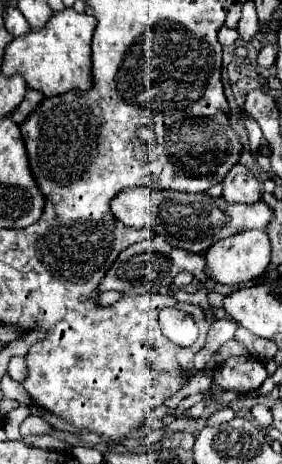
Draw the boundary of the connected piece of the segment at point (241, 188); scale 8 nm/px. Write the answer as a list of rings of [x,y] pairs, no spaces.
[[[236,163],[222,181],[226,203],[256,203],[262,199],[260,181],[240,163]]]

